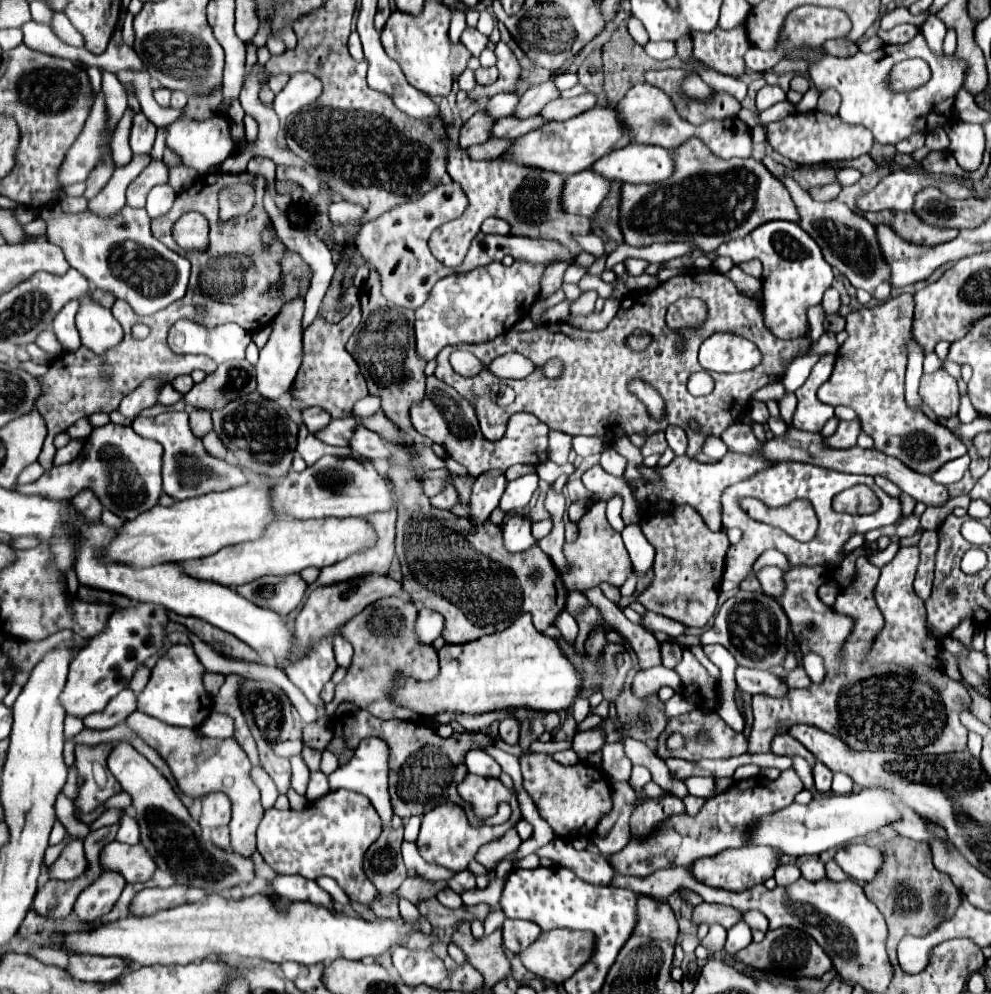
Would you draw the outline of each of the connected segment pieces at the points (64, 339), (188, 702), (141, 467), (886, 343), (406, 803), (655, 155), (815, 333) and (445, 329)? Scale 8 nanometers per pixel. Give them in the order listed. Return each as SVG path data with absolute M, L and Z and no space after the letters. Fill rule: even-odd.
M73 299L59 311L59 315L53 321L53 331L55 331L59 343L63 345L65 351L77 351L79 345L81 345L79 333L77 333L77 327L75 327L77 311L79 311L79 301Z
M171 645L153 667L149 683L137 697L137 709L167 723L167 725L181 725L189 729L197 729L207 715L211 713L213 701L203 687L205 667L197 659L191 645Z
M107 423L93 429L81 459L75 459L69 465L53 467L51 471L45 471L35 483L17 485L17 491L25 495L43 495L47 499L65 501L75 497L79 491L89 489L99 497L105 509L123 521L131 521L145 509L157 505L161 495L161 455L163 449L159 443L137 435L127 425Z
M901 293L877 307L863 307L847 315L847 341L837 351L831 377L819 387L819 399L829 405L853 407L861 419L861 427L873 437L875 449L901 459L907 467L931 475L951 459L969 453L967 445L947 427L927 419L919 411L911 411L905 403L905 367L907 341L911 335L915 299Z
M367 711L343 717L341 721L333 721L333 727L335 727L335 739L327 749L339 755L341 765L345 763L345 757L341 755L341 749L345 745L357 747L357 743L369 735L377 735L387 741L387 745L391 747L389 793L391 793L393 813L399 815L401 819L407 819L411 815L423 815L443 801L461 801L457 785L467 775L467 765L465 765L467 747L471 747L471 739L479 743L479 735L463 731L463 733L453 733L447 739L441 739L431 727L427 727L421 721L401 721L401 719L385 721L369 715ZM423 755L425 755L425 767L423 767Z
M629 143L623 149L601 157L591 165L591 171L611 181L637 185L667 179L673 171L673 163L669 151L663 147Z
M811 305L807 309L807 319L811 325L811 341L817 341L823 335L823 319L825 319L825 311L823 305Z
M517 261L511 267L505 267L503 263L489 263L483 267L475 267L469 273L453 273L437 281L429 293L429 299L415 311L415 347L421 359L425 361L435 359L437 353L447 345L485 343L509 331L517 321L521 321L529 313L529 309L537 301L539 281L541 281L543 271L545 267L535 267L535 265L517 263Z

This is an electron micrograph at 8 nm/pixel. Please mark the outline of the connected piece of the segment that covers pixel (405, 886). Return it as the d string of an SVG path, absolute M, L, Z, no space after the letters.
M409 875L399 889L395 889L397 899L409 899L413 905L419 905L421 901L427 901L435 897L441 889L447 887L447 881L425 881L425 879L415 879L415 875Z

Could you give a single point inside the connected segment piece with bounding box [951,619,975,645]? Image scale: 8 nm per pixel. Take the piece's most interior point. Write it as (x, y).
(964, 632)

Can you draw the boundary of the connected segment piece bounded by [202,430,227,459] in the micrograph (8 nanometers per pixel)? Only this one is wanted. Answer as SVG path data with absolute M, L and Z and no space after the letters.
M211 430L204 438L203 444L210 455L224 459L226 457L227 449L221 442L214 430Z

